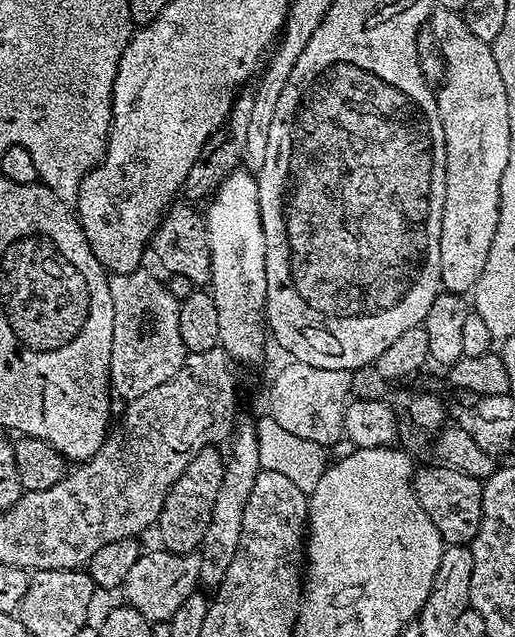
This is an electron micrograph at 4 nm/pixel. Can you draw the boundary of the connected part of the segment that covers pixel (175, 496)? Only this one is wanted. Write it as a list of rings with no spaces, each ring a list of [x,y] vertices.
[[[216,447],[204,448],[193,459],[191,466],[183,470],[183,474],[171,486],[167,494],[165,508],[161,511],[159,529],[161,540],[166,549],[171,552],[193,554],[205,543],[205,535],[211,526],[215,502],[219,498],[219,490],[223,486],[226,457],[217,453]]]

